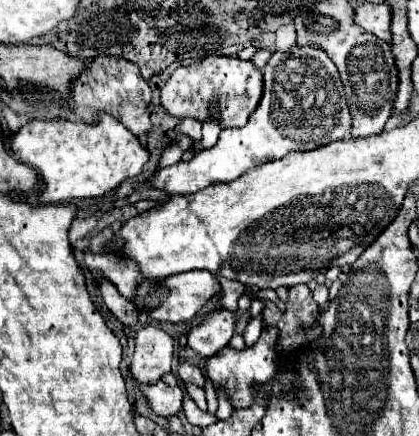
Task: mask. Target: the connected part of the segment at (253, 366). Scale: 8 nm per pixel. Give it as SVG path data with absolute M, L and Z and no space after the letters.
M274 328L270 330L262 330L258 342L254 346L246 346L244 350L236 352L232 348L224 348L220 350L216 356L212 358L200 358L196 356L190 348L184 348L180 350L180 356L186 358L188 362L196 364L196 366L204 366L206 364L206 370L208 370L208 376L210 380L214 382L214 386L224 386L230 394L230 400L234 404L234 408L248 408L252 402L252 384L258 382L258 384L264 384L264 382L270 382L276 374L276 352L274 352L274 342L276 342L276 332Z

